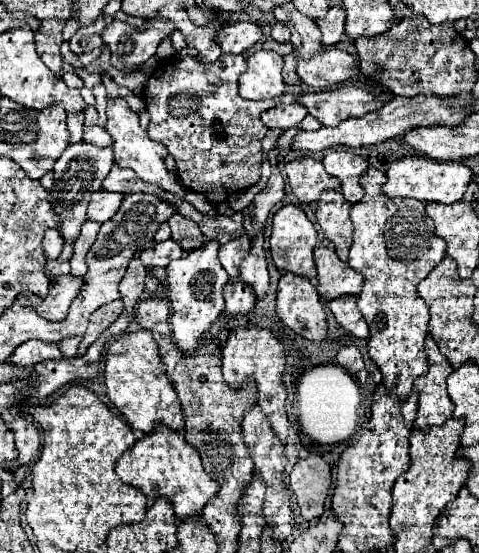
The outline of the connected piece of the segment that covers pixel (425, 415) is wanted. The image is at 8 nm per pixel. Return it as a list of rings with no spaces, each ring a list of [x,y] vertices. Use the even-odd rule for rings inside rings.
[[[427,336],[425,340],[425,350],[429,360],[429,372],[423,378],[417,378],[413,386],[413,390],[419,394],[417,420],[415,420],[415,428],[419,430],[443,424],[445,420],[451,418],[454,411],[454,404],[449,397],[446,384],[447,376],[453,372],[453,366],[439,352],[431,336]]]

